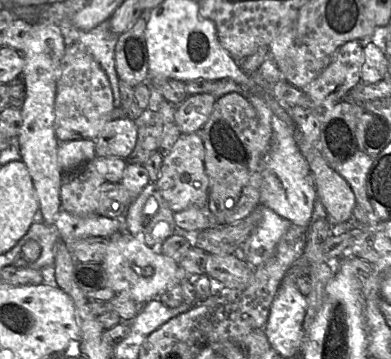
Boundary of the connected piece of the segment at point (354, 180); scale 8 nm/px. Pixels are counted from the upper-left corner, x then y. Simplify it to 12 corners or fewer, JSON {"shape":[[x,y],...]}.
{"shape":[[357,150],[335,171],[373,216],[367,178],[374,157]]}

